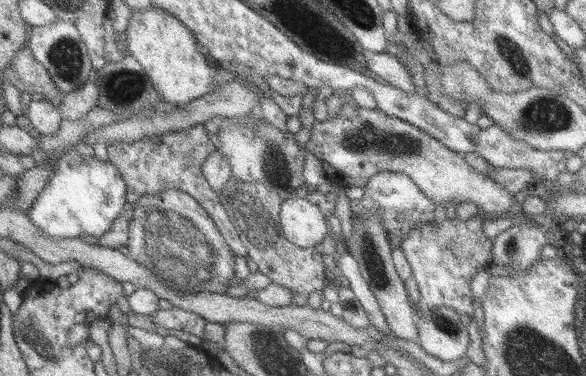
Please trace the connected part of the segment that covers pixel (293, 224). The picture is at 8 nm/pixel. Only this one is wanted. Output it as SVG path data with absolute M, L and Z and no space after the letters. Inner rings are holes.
M282 197L278 218L282 235L299 248L314 247L331 234L327 218L306 198Z

